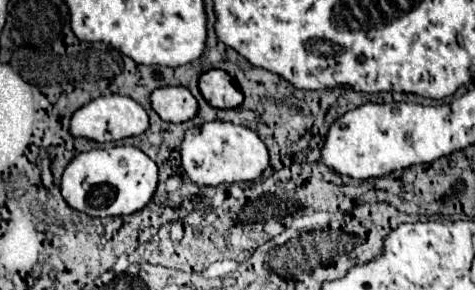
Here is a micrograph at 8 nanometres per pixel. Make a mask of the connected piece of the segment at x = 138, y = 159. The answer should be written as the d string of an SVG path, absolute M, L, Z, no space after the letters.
M115 145L79 153L65 169L61 179L63 199L77 211L91 217L123 217L143 209L157 187L157 165L141 149Z

